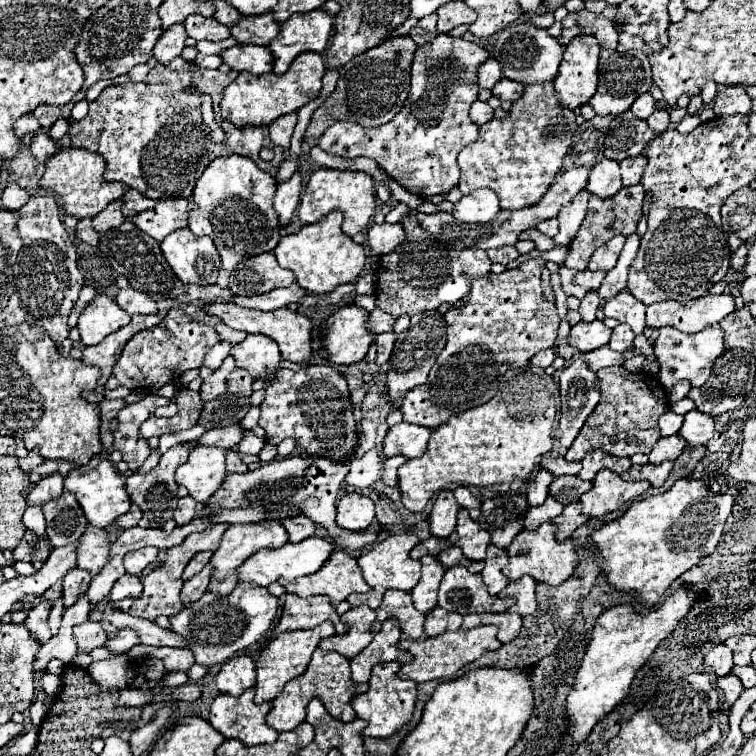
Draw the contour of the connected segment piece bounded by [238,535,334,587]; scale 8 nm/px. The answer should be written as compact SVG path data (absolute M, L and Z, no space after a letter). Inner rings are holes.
M308 537L300 543L286 543L282 545L280 549L262 549L258 553L254 553L250 559L244 561L244 565L238 569L238 575L240 575L240 581L248 581L248 583L258 583L258 585L270 585L274 581L278 581L280 577L292 581L296 577L302 577L302 575L312 575L316 573L318 569L322 569L326 565L326 561L330 559L330 555L334 553L334 545L322 537Z

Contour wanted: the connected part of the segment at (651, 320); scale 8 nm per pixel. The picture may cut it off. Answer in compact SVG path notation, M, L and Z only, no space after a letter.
M730 293L706 295L688 303L660 301L660 303L648 305L646 325L652 329L670 325L686 333L696 333L706 325L716 325L720 319L724 319L734 311L736 311L736 303Z

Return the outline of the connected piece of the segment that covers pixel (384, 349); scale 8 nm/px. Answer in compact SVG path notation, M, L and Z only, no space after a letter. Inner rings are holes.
M392 331L376 335L376 347L378 347L378 355L376 355L376 361L374 361L376 365L384 365L390 359L394 341L396 341L396 335Z

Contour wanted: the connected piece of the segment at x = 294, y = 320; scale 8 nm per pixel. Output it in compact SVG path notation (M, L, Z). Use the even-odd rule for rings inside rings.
M214 301L210 305L206 305L206 313L208 315L216 315L222 319L222 323L226 323L230 329L240 329L246 333L262 333L270 339L274 339L280 347L282 359L306 365L310 361L310 331L312 331L312 323L308 317L290 311L288 307L280 307L274 311L258 311L258 309L246 309L246 307L238 307L234 303L220 303Z

